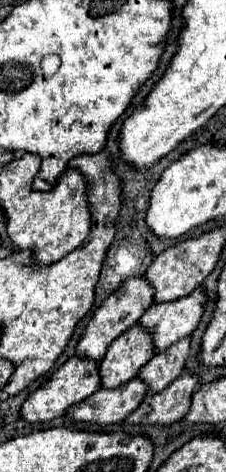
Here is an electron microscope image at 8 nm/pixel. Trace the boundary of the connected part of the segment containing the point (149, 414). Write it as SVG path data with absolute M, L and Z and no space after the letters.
M183 372L163 392L155 396L145 396L139 408L125 420L125 424L169 426L179 422L189 412L195 384L197 384L197 376Z

